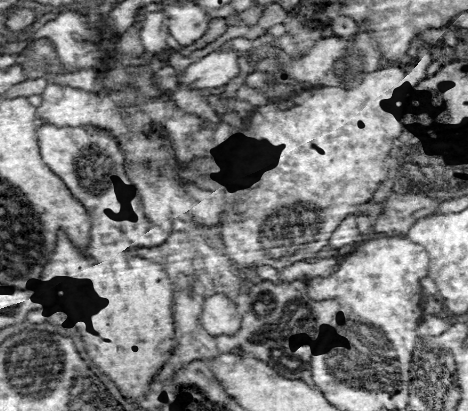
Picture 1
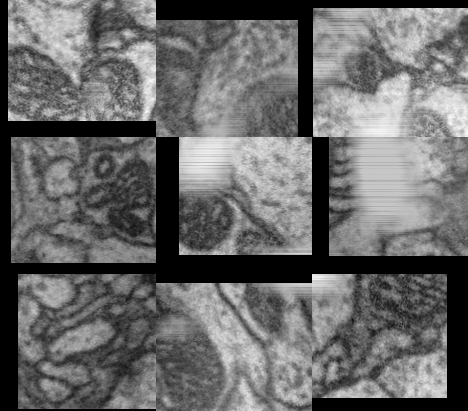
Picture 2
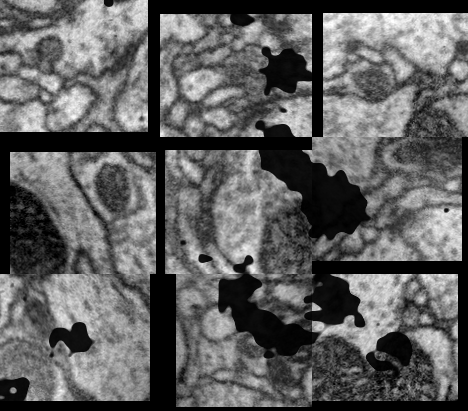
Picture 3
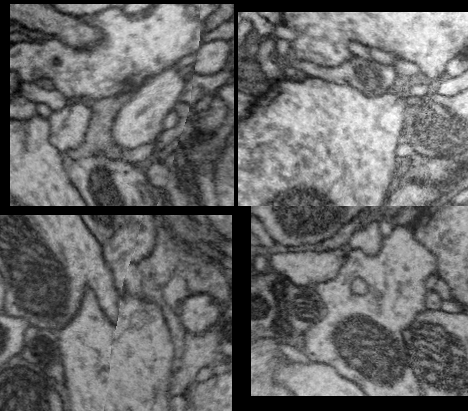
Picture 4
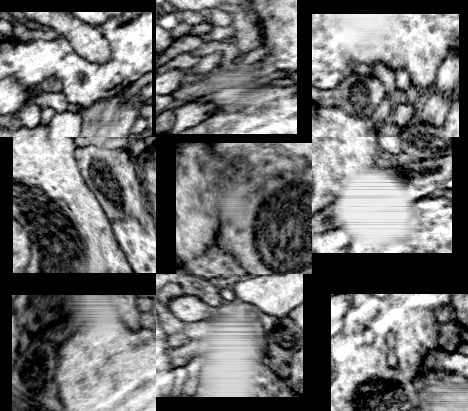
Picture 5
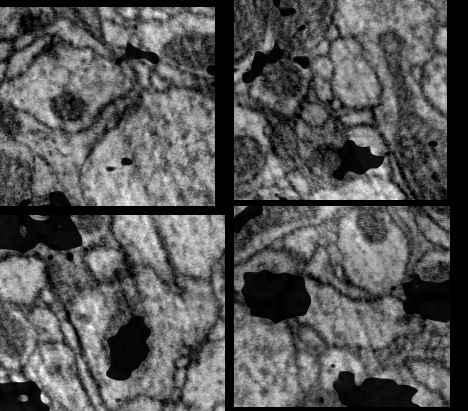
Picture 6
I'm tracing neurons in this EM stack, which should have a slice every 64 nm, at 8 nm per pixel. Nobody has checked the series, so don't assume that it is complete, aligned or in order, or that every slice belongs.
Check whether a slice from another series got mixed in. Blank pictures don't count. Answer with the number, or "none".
6

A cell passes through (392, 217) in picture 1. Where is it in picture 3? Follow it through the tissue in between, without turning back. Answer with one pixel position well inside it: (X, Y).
(418, 197)

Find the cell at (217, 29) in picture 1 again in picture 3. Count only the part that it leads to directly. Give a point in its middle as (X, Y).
(213, 39)

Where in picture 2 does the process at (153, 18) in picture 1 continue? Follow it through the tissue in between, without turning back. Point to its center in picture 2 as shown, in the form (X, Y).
(23, 345)

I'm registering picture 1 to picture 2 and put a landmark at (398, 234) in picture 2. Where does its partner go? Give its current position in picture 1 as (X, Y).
(55, 131)

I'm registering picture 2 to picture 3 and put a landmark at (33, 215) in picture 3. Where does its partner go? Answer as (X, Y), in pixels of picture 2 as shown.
(191, 344)

